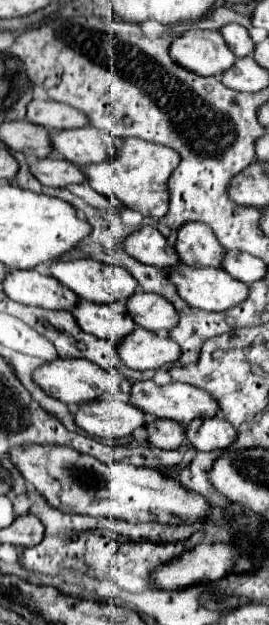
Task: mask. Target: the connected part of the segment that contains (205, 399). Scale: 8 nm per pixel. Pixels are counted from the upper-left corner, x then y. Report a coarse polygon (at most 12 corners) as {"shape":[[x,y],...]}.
{"shape":[[133,384],[131,402],[167,420],[217,416],[213,396],[189,384]]}

